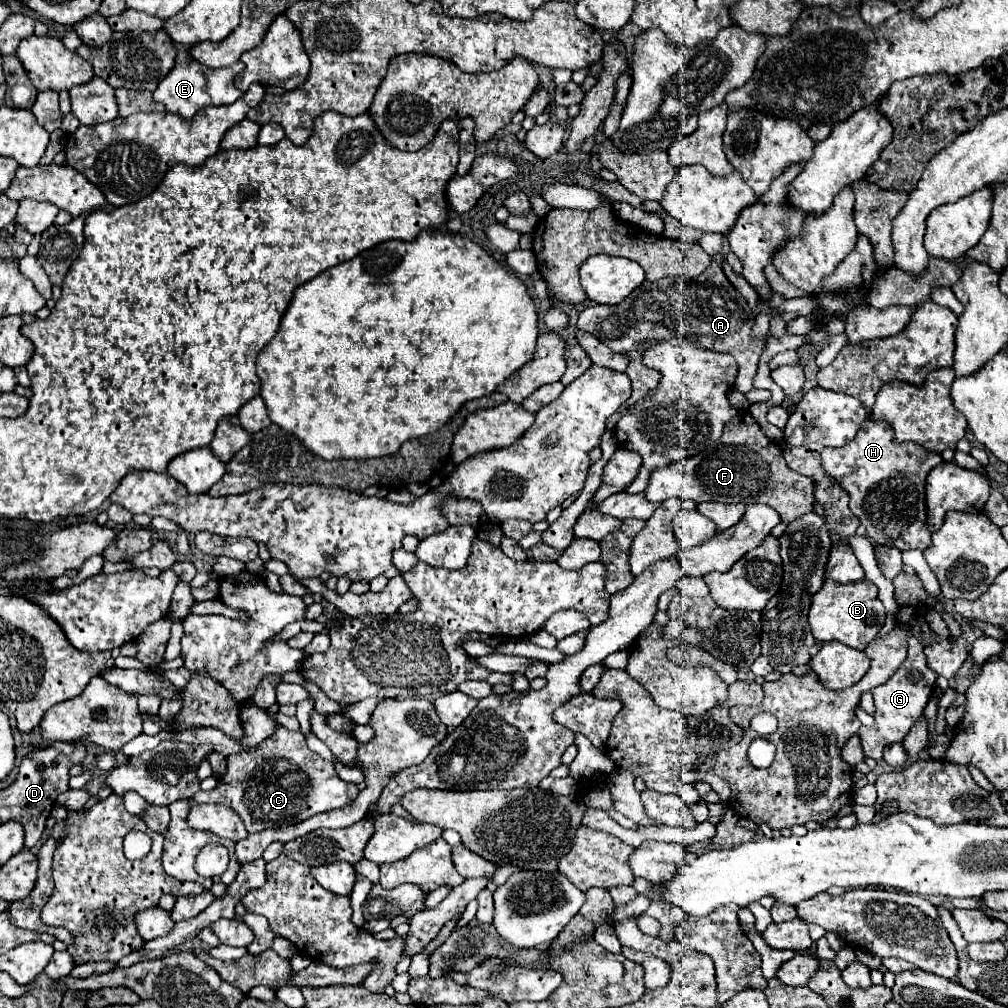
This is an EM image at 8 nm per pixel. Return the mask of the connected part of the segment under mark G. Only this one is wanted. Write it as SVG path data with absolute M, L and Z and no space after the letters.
M909 638L907 640L907 658L901 664L901 668L879 688L873 690L873 698L875 698L875 724L871 728L861 728L859 730L859 738L861 738L861 746L867 758L873 760L881 760L881 752L885 746L901 742L905 738L905 734L909 732L909 728L923 716L923 710L931 698L931 692L935 688L937 682L937 674L927 666L927 658L923 654L923 644L917 638Z

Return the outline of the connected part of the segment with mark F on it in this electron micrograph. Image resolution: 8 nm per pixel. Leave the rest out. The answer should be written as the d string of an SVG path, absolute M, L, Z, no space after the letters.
M737 414L733 422L725 426L725 434L715 444L713 452L703 452L685 458L677 464L653 470L645 496L651 502L663 502L667 498L689 498L699 502L725 502L725 504L767 504L779 512L783 522L793 522L805 512L813 510L813 482L793 472L783 458L783 450L771 442L751 414Z

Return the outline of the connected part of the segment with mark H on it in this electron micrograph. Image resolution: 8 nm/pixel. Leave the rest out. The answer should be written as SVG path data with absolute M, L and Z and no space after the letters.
M867 420L853 442L841 450L825 448L821 460L825 472L849 494L849 508L867 528L869 540L881 546L891 544L899 550L929 548L931 534L925 526L925 478L931 468L943 462L939 454L913 442L895 444L893 430L887 422Z

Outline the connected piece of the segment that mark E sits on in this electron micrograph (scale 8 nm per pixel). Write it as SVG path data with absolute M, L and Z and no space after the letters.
M195 60L187 64L177 64L157 86L153 98L165 104L167 112L179 114L183 118L193 118L205 106L223 106L233 104L243 96L241 90L235 88L235 72L231 68L209 68Z

